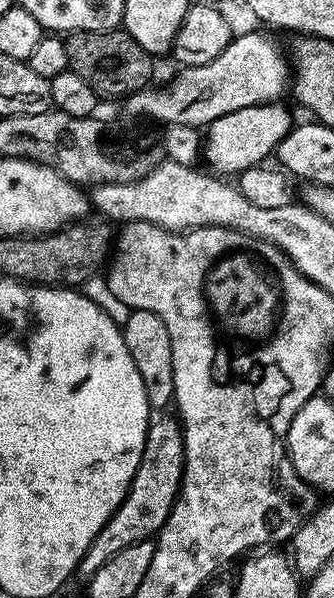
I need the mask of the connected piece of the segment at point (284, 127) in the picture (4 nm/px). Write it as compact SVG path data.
M268 102L265 106L238 108L238 112L218 116L218 120L206 127L202 138L203 161L208 161L207 169L213 175L239 176L246 168L267 163L275 155L277 144L292 131L293 125L294 119L288 115L284 104Z

